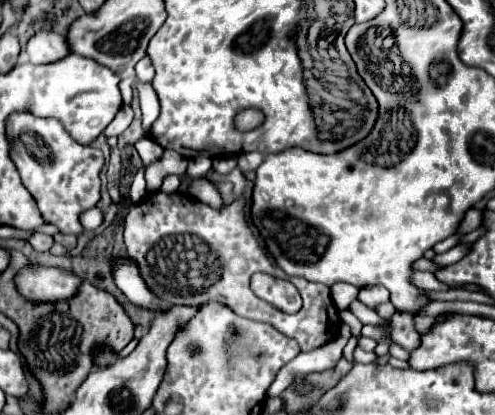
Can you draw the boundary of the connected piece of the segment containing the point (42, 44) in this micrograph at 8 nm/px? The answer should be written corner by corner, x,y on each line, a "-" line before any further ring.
44,30
44,32
36,32
28,40
26,52
28,52
32,64
50,64
50,62
64,58
70,50
68,50
66,38
62,34

